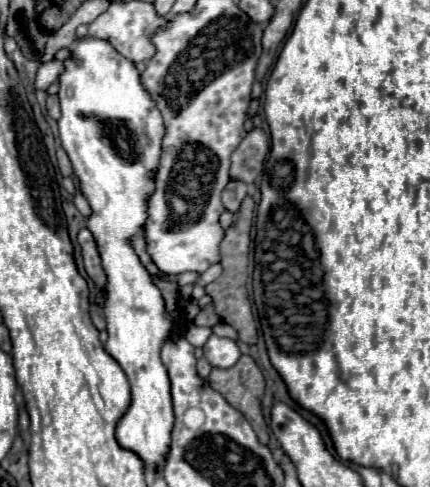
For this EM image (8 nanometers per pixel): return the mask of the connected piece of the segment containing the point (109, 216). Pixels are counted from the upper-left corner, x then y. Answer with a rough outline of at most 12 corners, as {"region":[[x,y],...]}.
{"region":[[107,40],[73,48],[59,138],[107,274],[105,350],[131,384],[117,440],[173,430],[173,320],[131,238],[165,122]]}

